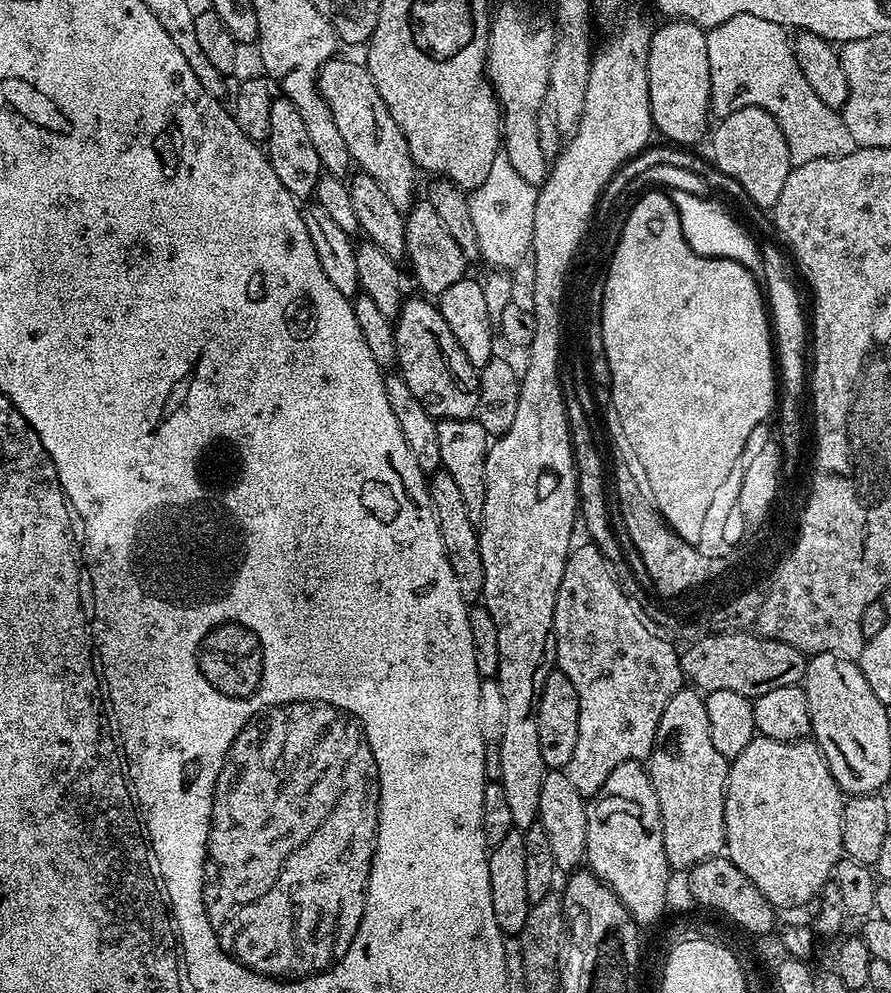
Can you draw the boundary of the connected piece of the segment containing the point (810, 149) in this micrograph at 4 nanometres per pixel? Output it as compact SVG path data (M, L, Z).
M738 14L707 29L706 54L710 57L710 105L717 117L729 116L743 108L766 110L780 123L793 165L818 158L845 156L856 151L854 138L846 130L844 117L826 106L804 76L801 61L788 41L789 29L754 14Z

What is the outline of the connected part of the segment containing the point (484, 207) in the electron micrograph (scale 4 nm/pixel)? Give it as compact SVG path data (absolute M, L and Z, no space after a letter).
M517 179L516 184L489 182L478 190L480 200L469 199L470 218L474 218L474 230L478 233L478 246L483 263L496 270L513 270L529 259L534 234L534 206L537 185Z

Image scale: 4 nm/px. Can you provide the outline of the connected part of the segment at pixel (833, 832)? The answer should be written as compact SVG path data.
M757 734L753 736L750 746L746 746L746 750L742 750L742 754L734 757L728 765L728 785L724 791L724 846L726 855L734 862L734 866L738 866L738 870L742 870L742 874L746 874L746 878L750 878L750 882L754 882L754 886L758 886L758 890L770 901L773 909L803 909L804 904L809 902L810 898L819 896L825 884L831 881L832 871L836 869L836 863L844 856L842 814L845 803L845 793L841 792L838 782L834 782L834 774L830 774L830 766L826 766L826 758L815 740L809 738L782 742Z

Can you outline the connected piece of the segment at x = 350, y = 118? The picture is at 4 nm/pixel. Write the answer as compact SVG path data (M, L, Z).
M333 58L321 66L318 77L320 96L334 118L334 126L338 126L338 134L342 134L342 142L346 142L351 163L359 171L370 174L396 208L407 210L417 199L418 169L412 161L410 146L406 146L398 122L390 118L390 110L386 102L382 102L382 94L378 94L378 86L374 86L374 78L367 67L363 63L340 59Z

